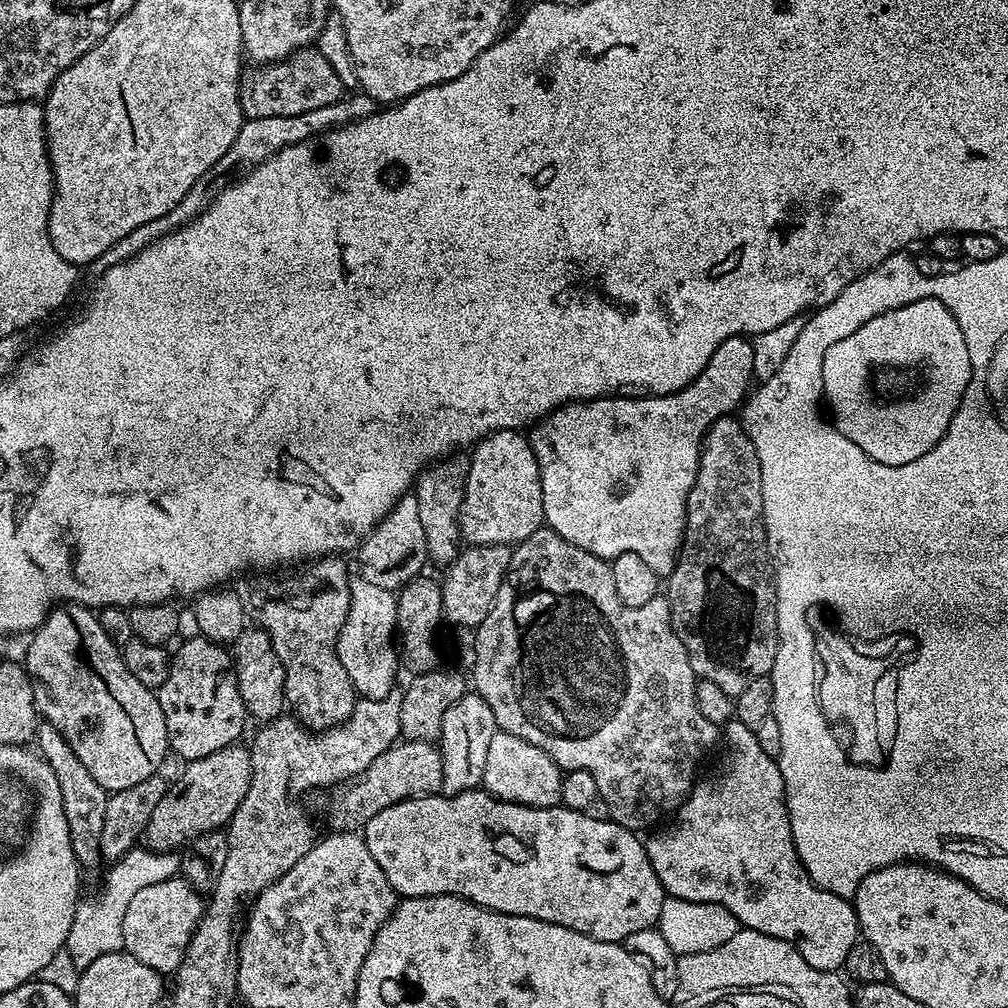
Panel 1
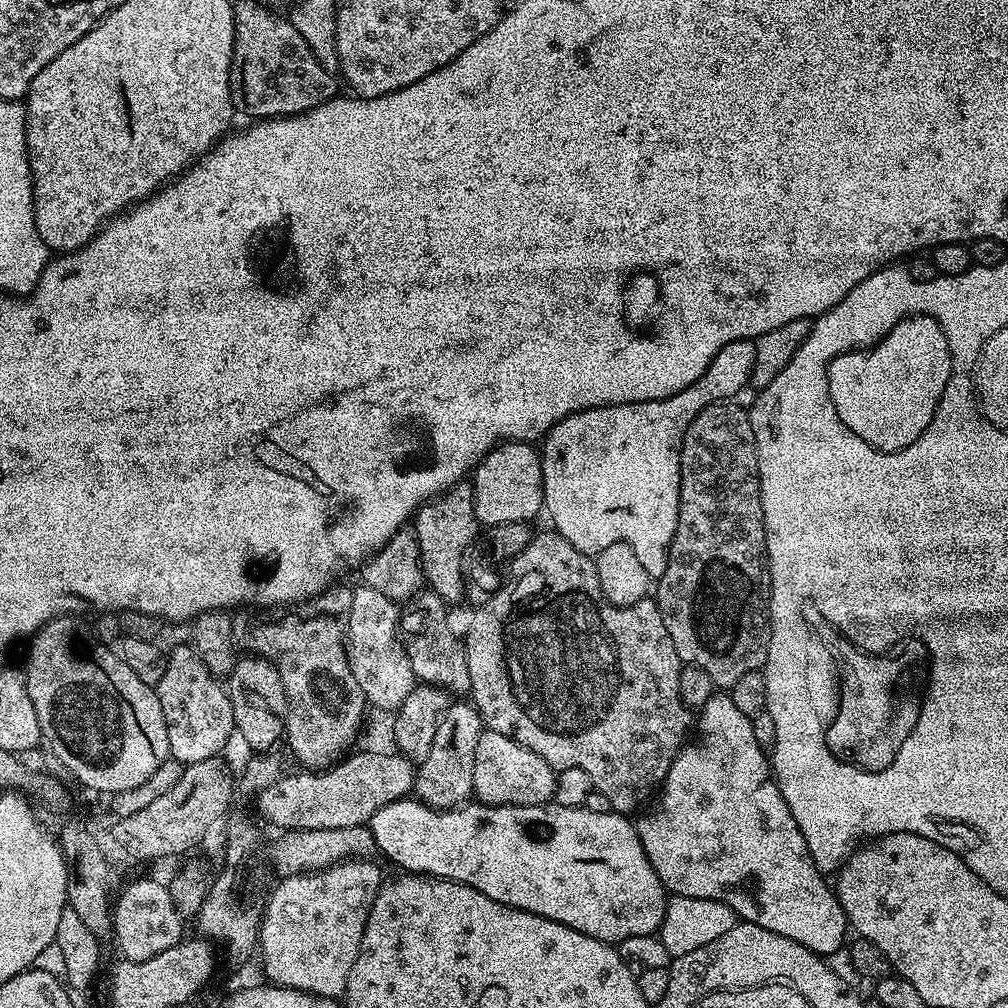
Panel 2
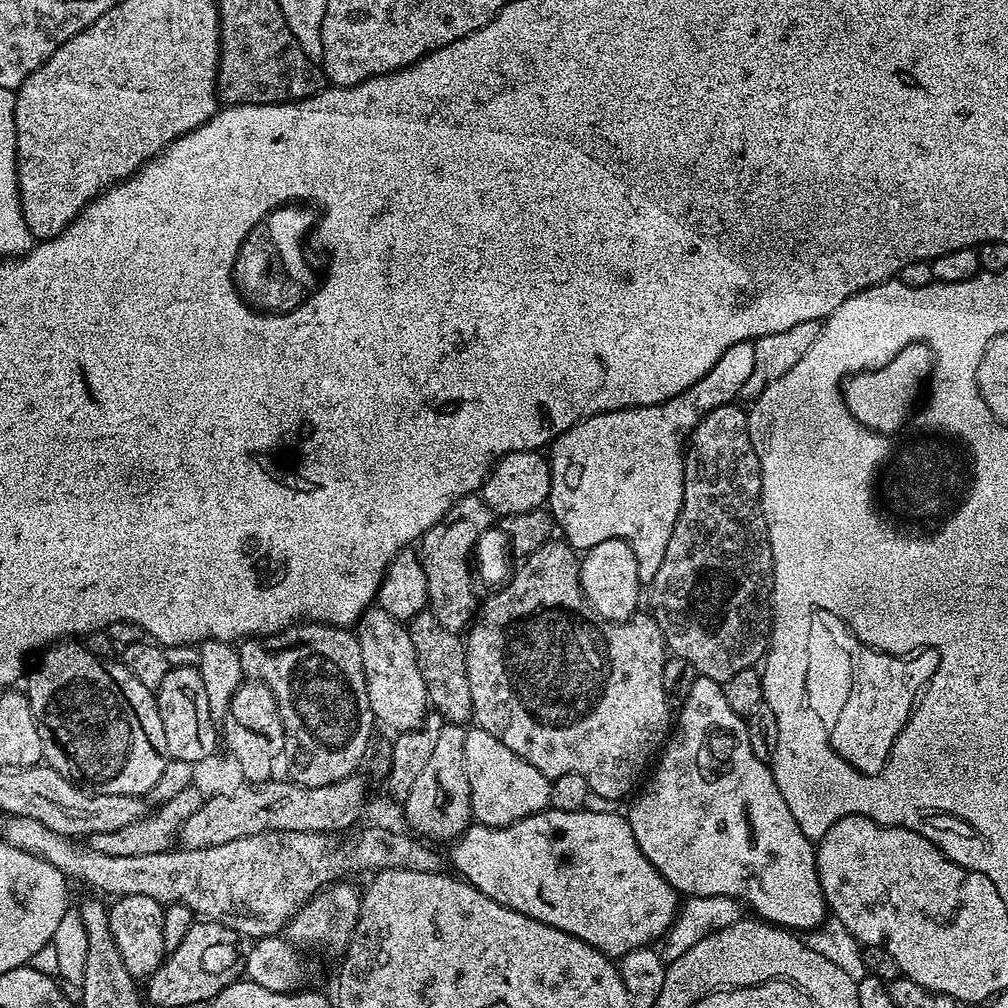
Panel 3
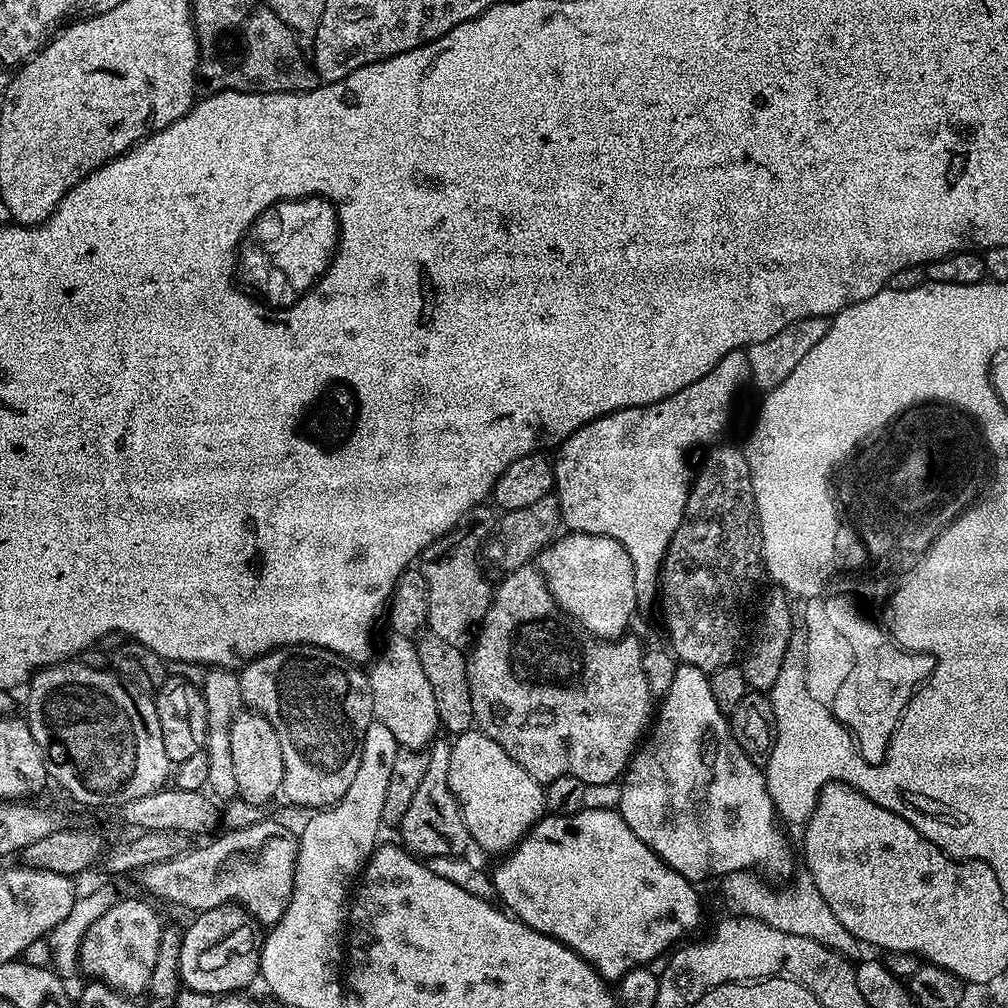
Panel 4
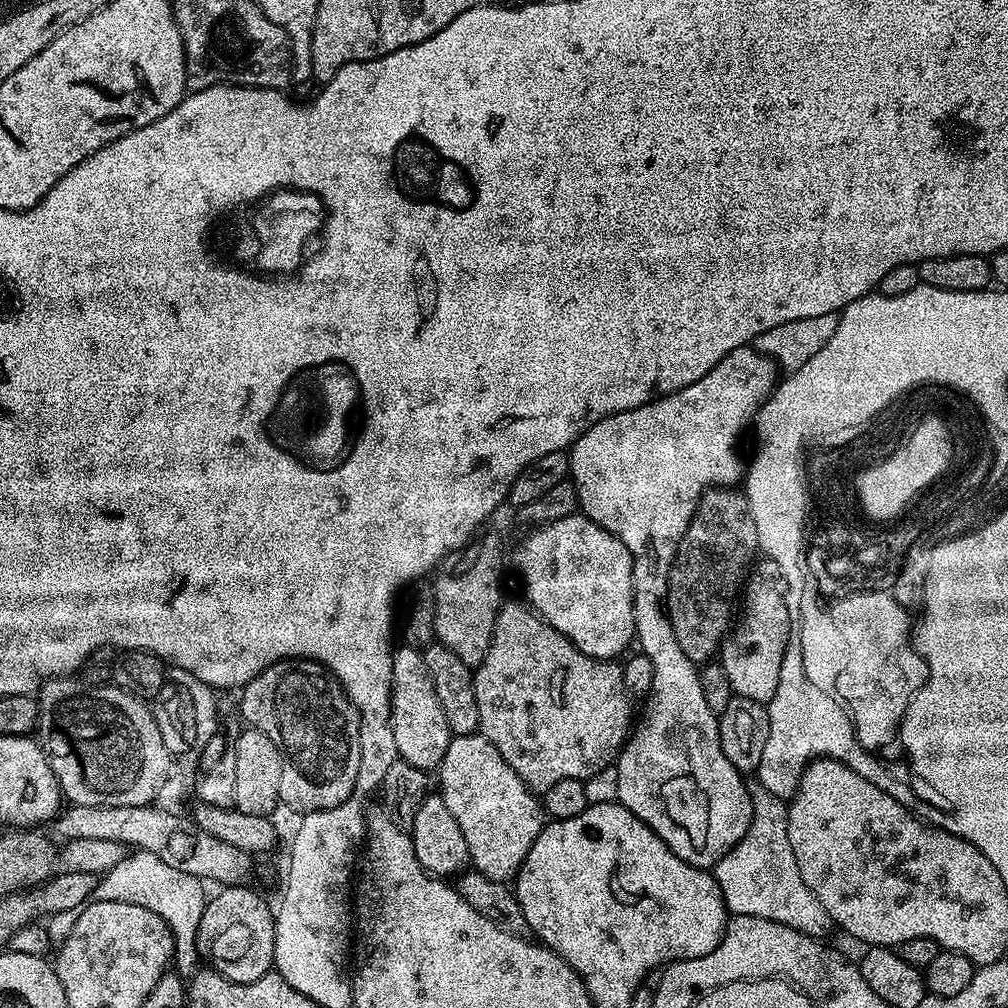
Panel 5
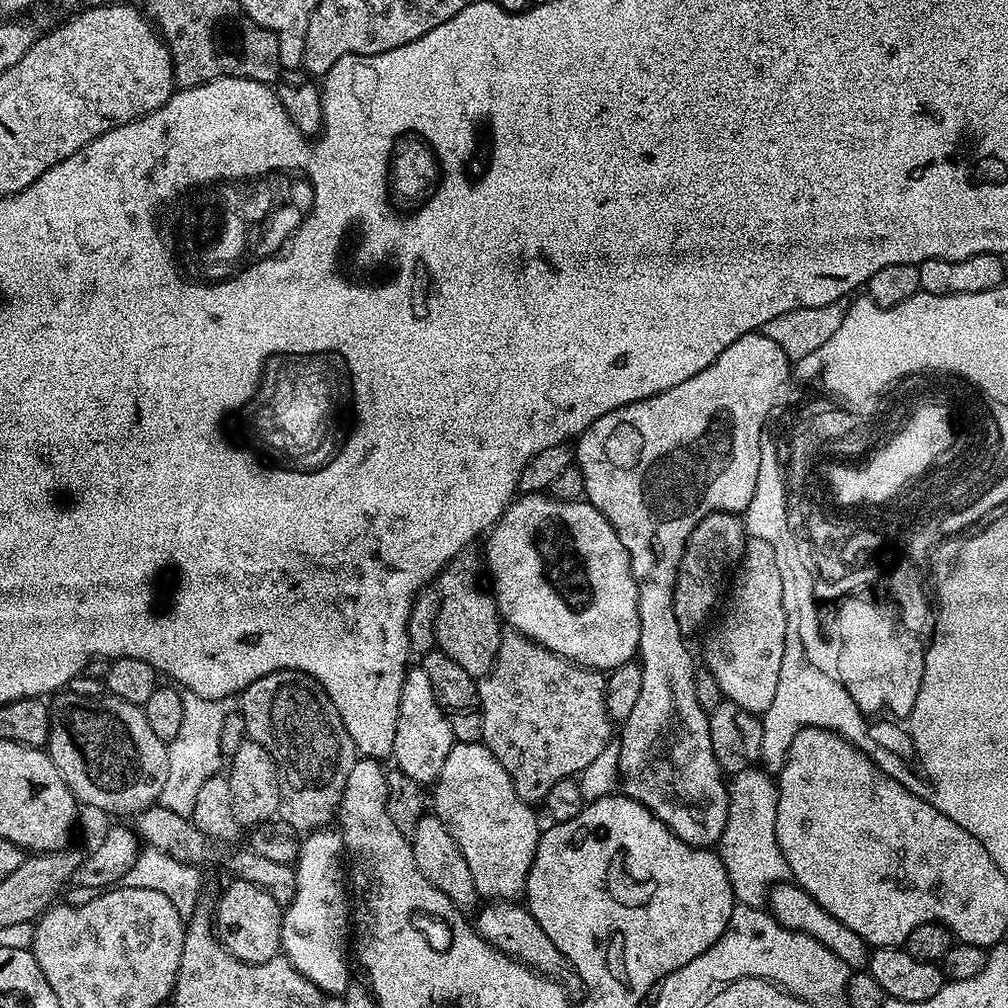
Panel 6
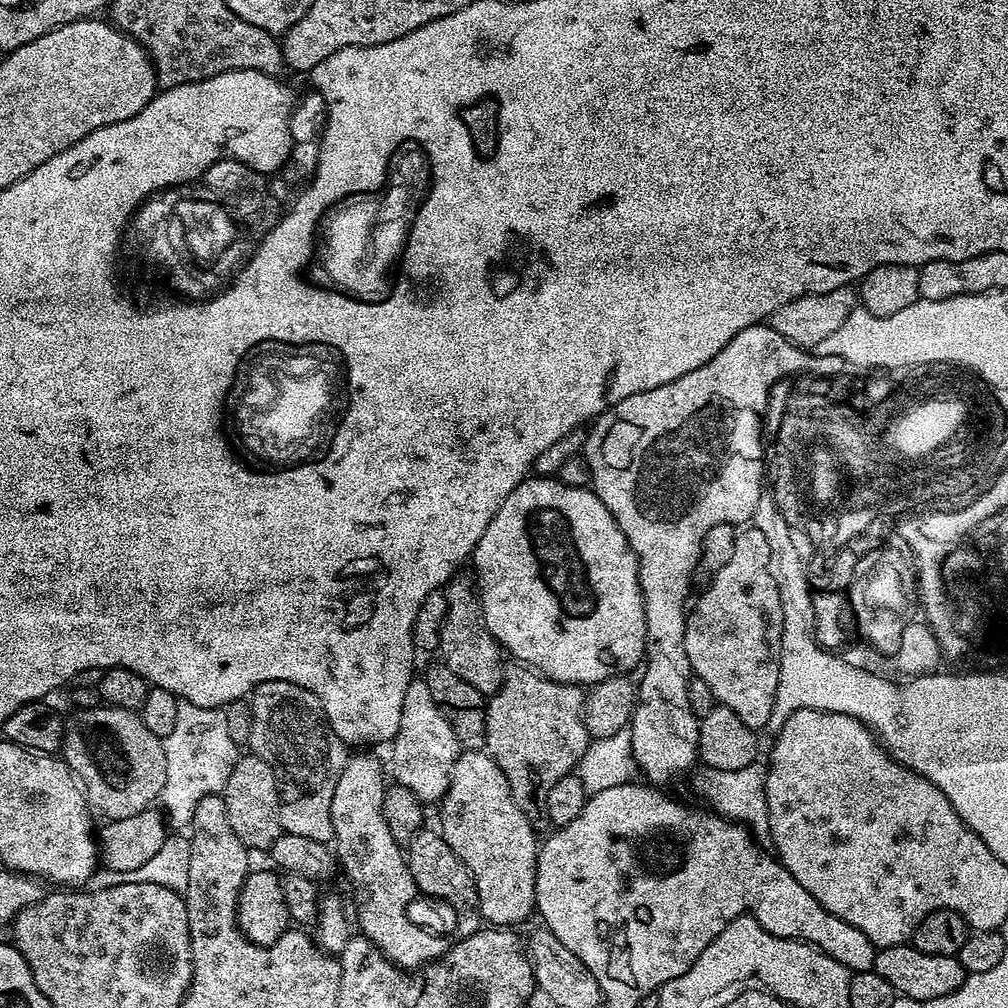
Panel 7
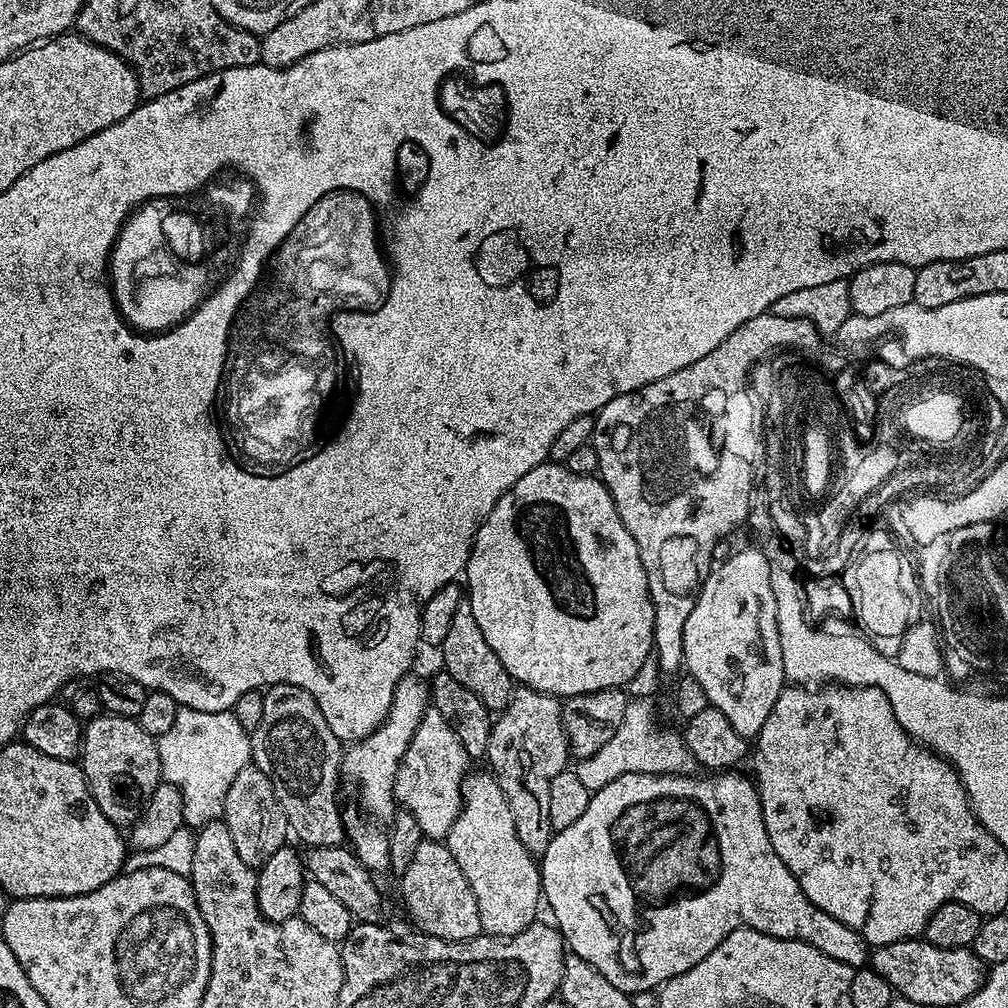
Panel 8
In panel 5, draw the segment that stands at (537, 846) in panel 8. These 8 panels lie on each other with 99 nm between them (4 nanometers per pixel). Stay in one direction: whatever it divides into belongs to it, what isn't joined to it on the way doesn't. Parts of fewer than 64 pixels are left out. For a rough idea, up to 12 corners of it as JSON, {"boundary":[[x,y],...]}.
{"boundary":[[501,603],[479,731],[529,792],[613,767],[615,659]]}

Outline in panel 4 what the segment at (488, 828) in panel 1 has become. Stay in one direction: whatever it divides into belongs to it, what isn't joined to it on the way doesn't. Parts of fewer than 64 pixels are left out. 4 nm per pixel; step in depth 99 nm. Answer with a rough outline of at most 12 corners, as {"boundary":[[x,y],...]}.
{"boundary":[[616,810],[545,815],[499,903],[619,982],[700,924]]}

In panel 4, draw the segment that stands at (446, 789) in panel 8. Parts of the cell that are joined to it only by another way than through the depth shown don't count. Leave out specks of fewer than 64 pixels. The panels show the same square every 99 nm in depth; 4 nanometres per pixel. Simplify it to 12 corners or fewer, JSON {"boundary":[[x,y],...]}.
{"boundary":[[389,635],[371,661],[372,711],[401,748],[441,731],[416,640]]}

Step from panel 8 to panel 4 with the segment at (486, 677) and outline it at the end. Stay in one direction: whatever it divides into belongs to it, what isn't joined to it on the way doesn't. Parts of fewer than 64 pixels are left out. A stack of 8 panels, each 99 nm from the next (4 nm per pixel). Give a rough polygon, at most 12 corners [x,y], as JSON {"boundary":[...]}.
{"boundary":[[493,509],[424,549],[430,586],[427,631],[467,649],[494,588],[480,547]]}

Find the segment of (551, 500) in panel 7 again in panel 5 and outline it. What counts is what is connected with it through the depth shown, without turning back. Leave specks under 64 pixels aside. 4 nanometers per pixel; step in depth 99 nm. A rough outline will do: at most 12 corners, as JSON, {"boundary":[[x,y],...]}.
{"boundary":[[583,514],[516,548],[523,599],[599,660],[636,635],[630,550]]}

